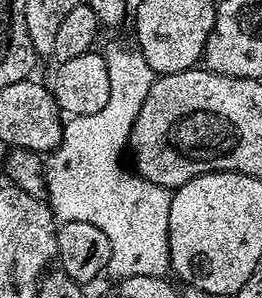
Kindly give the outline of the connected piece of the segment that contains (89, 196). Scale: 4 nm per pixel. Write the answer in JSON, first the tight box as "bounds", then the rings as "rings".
{"bounds":[45,45,172,276],"rings":[[[132,45],[111,46],[104,56],[109,66],[109,102],[97,114],[73,116],[64,123],[61,142],[45,160],[45,200],[56,221],[90,222],[105,233],[111,247],[110,275],[167,276],[171,272],[167,231],[172,193],[136,174],[124,160],[131,127],[157,74]]]}

